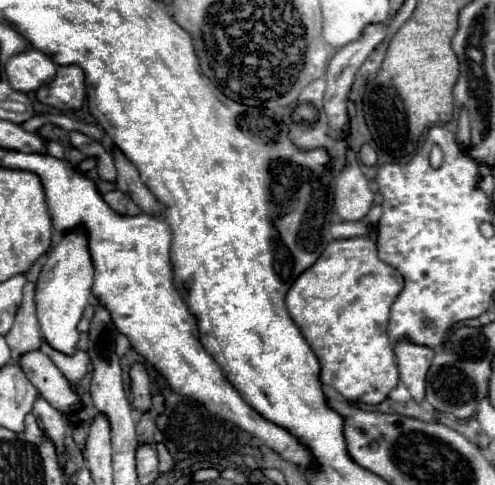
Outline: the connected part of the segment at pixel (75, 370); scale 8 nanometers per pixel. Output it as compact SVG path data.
M44 343L44 349L40 349L42 353L48 353L48 357L52 357L52 361L56 361L56 367L64 373L64 377L68 377L68 381L72 381L72 385L76 385L88 371L88 353L86 351L76 351L72 357L64 357L64 353L56 353L56 349L52 349L50 345Z

